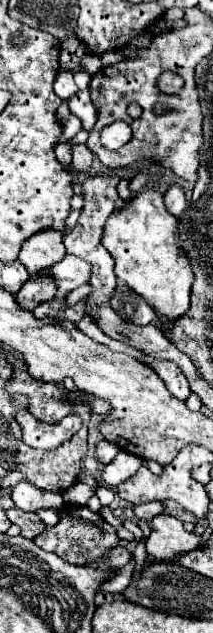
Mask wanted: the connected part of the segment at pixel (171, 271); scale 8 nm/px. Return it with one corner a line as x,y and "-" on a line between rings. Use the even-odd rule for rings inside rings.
144,189
136,197
128,199
124,207
110,215
104,227
102,245
116,261
116,277
142,295
158,315
176,319
188,311
194,279
192,263
178,245
178,217
164,207
162,193
156,189

